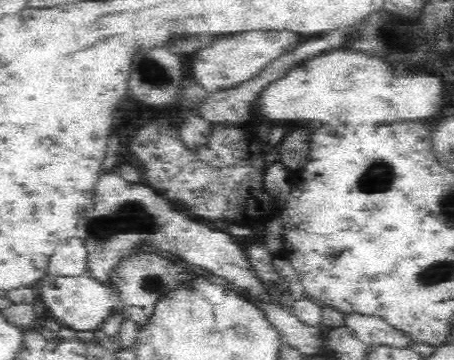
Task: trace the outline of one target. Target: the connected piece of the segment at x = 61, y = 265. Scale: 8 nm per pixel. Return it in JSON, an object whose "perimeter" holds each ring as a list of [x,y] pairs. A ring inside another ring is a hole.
{"perimeter":[[[81,238],[67,240],[59,244],[55,254],[51,256],[49,274],[55,277],[87,275],[88,258],[88,250],[85,250],[85,242]]]}

